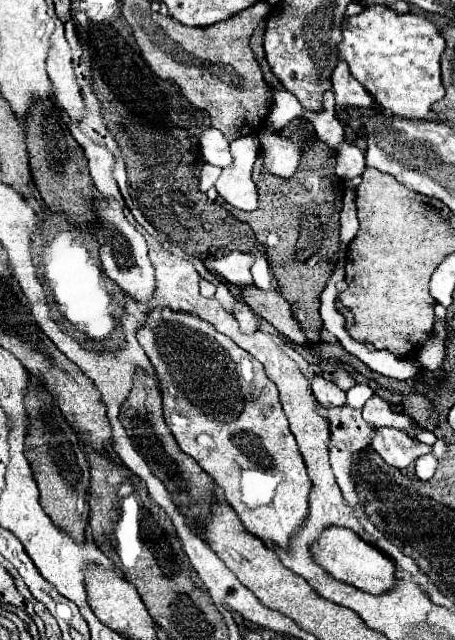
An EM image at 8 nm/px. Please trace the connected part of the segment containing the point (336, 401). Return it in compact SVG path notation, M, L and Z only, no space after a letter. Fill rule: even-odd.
M315 376L313 378L313 396L317 398L317 402L325 408L331 408L331 406L343 406L345 404L345 392L331 380L323 378L323 376Z

